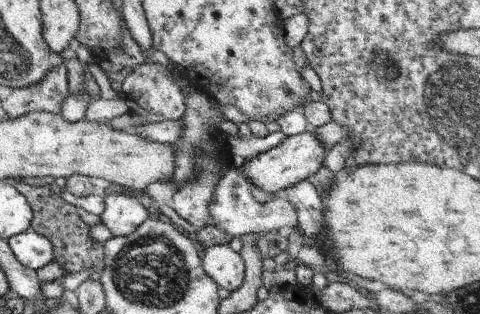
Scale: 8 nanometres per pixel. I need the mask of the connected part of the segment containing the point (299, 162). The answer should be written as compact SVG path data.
M307 129L303 133L287 136L287 139L283 139L277 147L273 147L269 151L254 155L249 161L241 165L241 169L243 169L243 175L247 177L247 181L253 187L258 187L264 192L280 195L287 187L309 179L322 166L321 162L325 154L325 147L319 143L317 135L313 135L310 129Z

